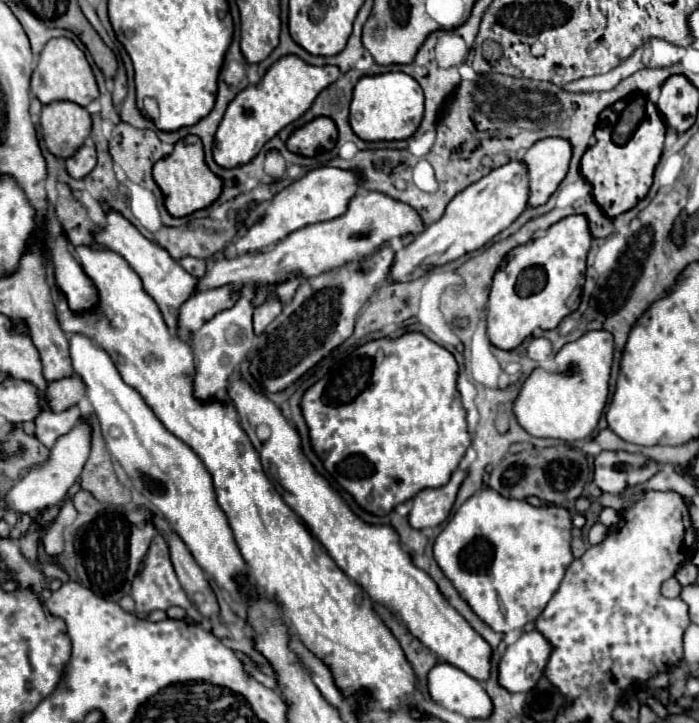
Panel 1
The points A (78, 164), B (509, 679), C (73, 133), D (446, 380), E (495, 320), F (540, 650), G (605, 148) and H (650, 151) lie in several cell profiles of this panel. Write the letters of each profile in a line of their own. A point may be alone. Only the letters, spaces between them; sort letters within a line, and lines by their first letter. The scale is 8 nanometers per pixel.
A
B F
C
D
E
G H

